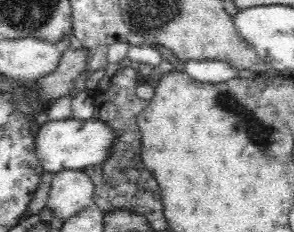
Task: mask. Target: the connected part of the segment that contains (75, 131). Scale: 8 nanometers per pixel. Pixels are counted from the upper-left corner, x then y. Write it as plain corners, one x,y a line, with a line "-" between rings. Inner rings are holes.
62,119
43,121
34,145
39,162
47,172
56,173
63,170
83,171
89,166
99,166
106,162
110,150
114,148
113,127
99,119

